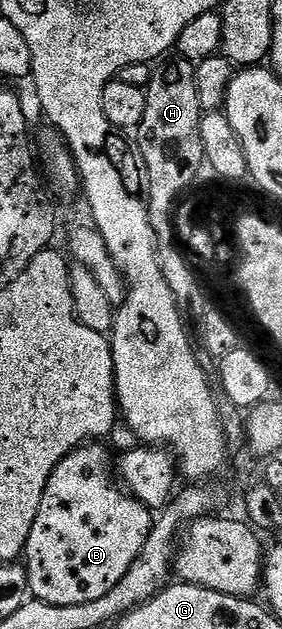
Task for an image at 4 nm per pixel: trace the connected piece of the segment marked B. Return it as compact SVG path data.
M89 442L84 446L77 448L70 456L63 458L63 462L59 462L59 466L55 466L55 470L51 474L51 478L47 482L47 490L43 490L43 502L39 502L39 514L35 514L35 526L31 526L31 534L25 543L23 553L23 563L27 574L29 575L29 591L38 600L50 603L51 606L76 606L80 603L93 602L95 599L102 598L105 594L118 586L119 580L123 579L127 574L128 568L137 558L140 551L147 542L148 534L153 528L155 521L154 513L145 504L140 504L137 500L130 498L120 487L113 488L113 480L115 484L115 472L109 469L109 456L111 452L108 447L100 448L100 443Z

